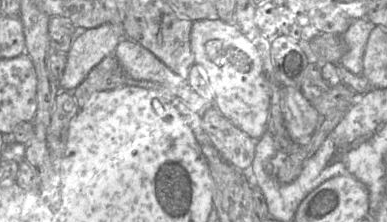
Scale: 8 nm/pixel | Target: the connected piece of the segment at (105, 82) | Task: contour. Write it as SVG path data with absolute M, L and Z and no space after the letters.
M111 56L106 58L72 95L82 109L94 94L124 88L128 79L131 78L125 74L116 57Z

